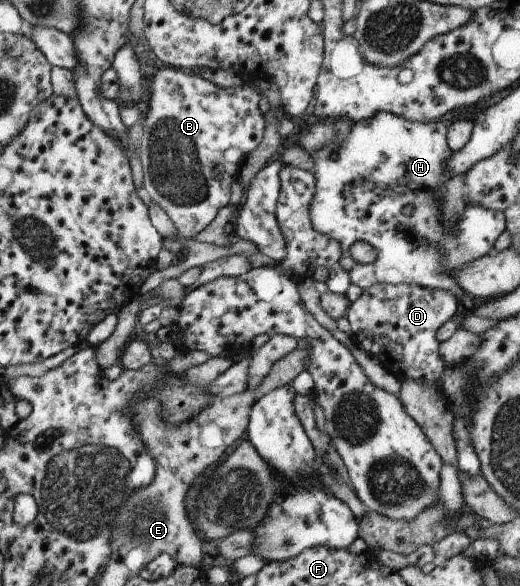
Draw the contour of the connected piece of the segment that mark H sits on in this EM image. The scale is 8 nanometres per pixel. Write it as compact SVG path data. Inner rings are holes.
M380 112L371 118L353 122L338 142L328 142L310 155L314 178L314 193L308 203L307 213L310 227L316 233L338 243L340 257L336 266L343 269L349 282L362 291L376 284L414 284L421 288L447 291L458 300L464 292L451 272L457 272L461 265L492 251L495 240L504 230L502 212L465 203L452 227L448 230L444 228L442 199L436 194L436 190L452 177L448 170L448 160L453 152L449 150L446 141L446 127L445 120L411 122L388 112ZM331 153L335 153L337 157L331 159ZM406 204L414 208L409 217L401 215L401 208ZM355 241L366 242L376 252L376 259L372 263L359 264L351 260L349 247Z

